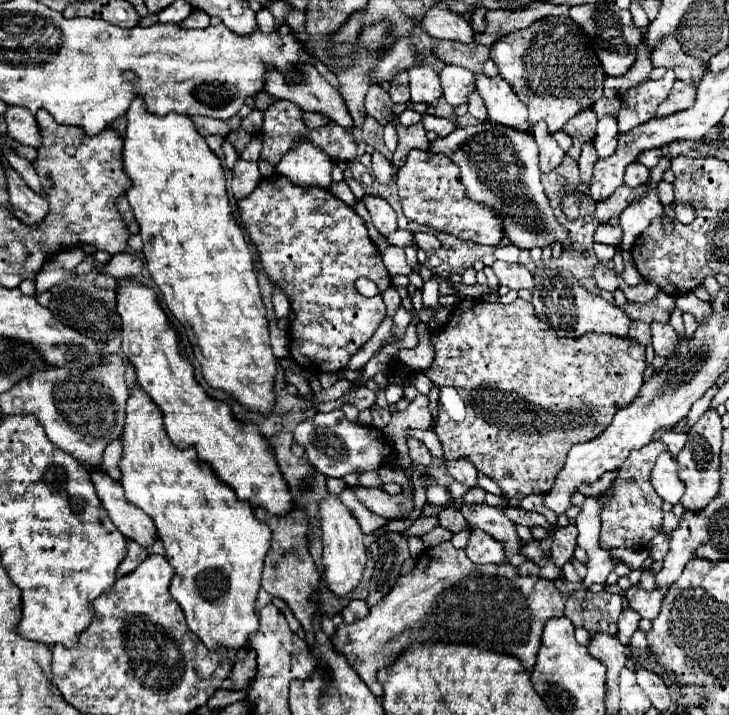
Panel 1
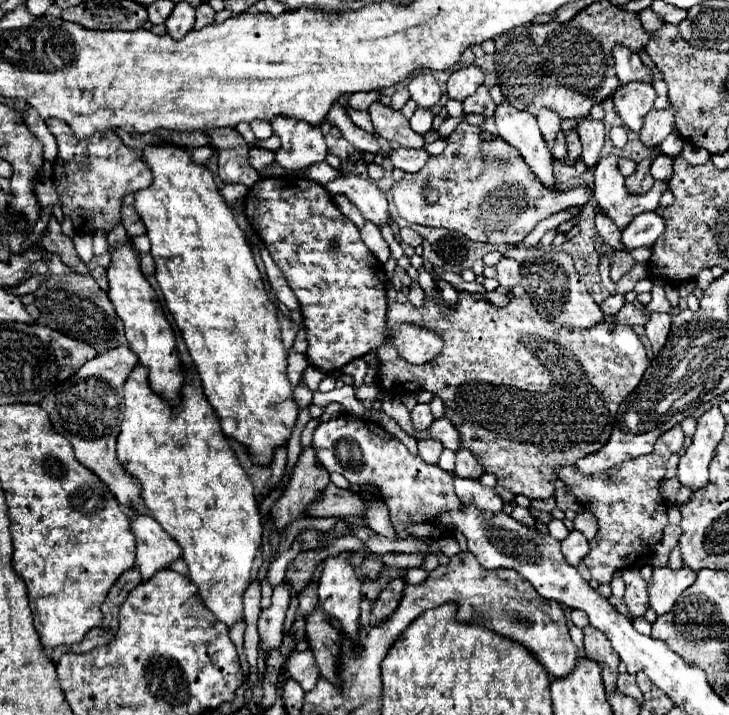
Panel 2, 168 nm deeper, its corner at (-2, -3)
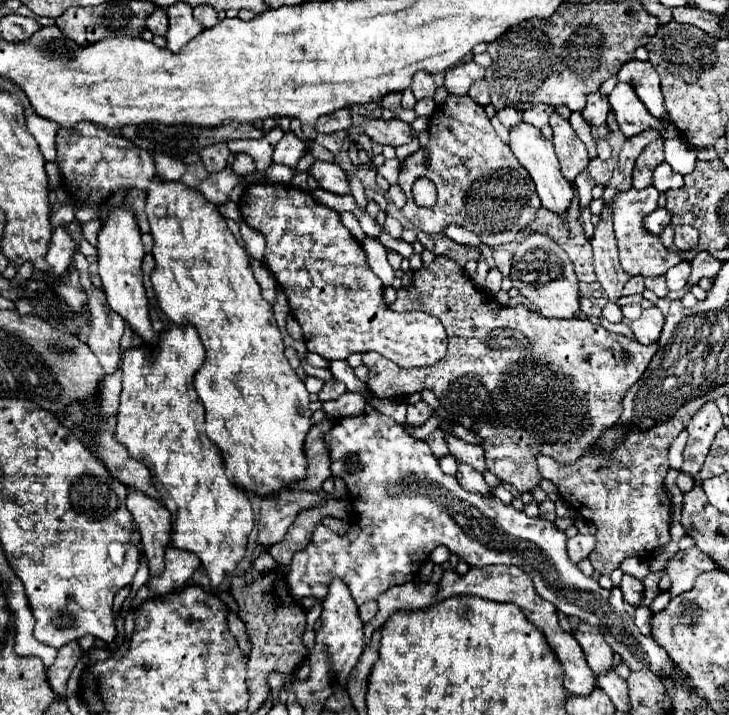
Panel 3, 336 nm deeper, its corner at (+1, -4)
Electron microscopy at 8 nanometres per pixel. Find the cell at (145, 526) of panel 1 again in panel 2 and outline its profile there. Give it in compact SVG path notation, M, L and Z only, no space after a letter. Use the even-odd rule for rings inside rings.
M132 516L130 530L136 536L136 566L140 568L144 580L148 580L152 572L168 568L172 560L180 558L180 546L176 540L150 516Z

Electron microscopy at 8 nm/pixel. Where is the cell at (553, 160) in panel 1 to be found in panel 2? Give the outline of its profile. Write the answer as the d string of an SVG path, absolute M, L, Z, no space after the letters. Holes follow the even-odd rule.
M540 110L540 114L536 116L538 118L538 126L540 126L540 132L548 144L548 148L552 150L554 148L554 140L556 140L556 134L560 132L560 118L552 112L552 110Z

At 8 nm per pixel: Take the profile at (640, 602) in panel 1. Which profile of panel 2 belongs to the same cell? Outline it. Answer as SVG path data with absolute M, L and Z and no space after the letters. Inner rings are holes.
M668 566L664 568L654 568L652 580L648 582L648 600L650 600L650 608L662 616L666 612L670 612L670 608L674 606L676 598L688 588L692 586L696 580L696 572L688 572L688 568L680 568L680 570L670 570Z

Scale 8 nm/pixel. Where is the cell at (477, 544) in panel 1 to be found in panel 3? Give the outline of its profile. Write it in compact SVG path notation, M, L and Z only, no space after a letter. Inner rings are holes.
M379 411L361 413L355 417L339 419L333 425L333 431L327 433L327 445L331 449L331 471L333 475L341 477L347 483L349 499L353 503L353 509L357 513L357 521L351 521L345 535L333 533L325 525L317 525L313 529L313 537L309 545L303 551L297 551L293 555L293 561L289 565L289 591L293 597L313 597L317 601L323 601L327 597L329 583L333 579L341 579L357 605L363 605L371 599L377 599L381 593L385 593L393 585L403 585L417 579L417 573L421 565L427 561L431 551L439 545L445 545L453 555L463 559L469 567L489 567L489 565L517 565L525 567L531 575L537 593L553 603L557 611L565 615L575 615L581 621L587 621L593 627L599 627L605 641L611 645L615 653L623 657L623 661L629 665L631 671L637 669L649 669L655 675L665 675L675 681L675 685L685 683L685 673L681 669L675 669L673 661L669 661L669 655L665 649L661 649L653 639L639 633L635 627L631 615L627 617L627 609L621 597L621 589L603 589L599 587L595 577L583 575L577 565L567 555L567 535L555 527L553 521L545 517L529 517L525 511L513 509L513 505L501 503L495 495L479 495L463 489L459 481L451 475L445 475L439 467L439 459L433 455L429 445L421 439L413 439L399 423L395 423L391 417L381 415Z

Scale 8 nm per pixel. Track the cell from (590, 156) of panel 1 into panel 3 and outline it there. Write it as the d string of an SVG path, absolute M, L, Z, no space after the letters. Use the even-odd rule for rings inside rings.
M597 91L597 93L589 95L587 107L583 109L583 117L589 121L591 127L599 127L601 123L605 123L609 111L611 111L611 105L609 105L607 95L603 95L601 91Z

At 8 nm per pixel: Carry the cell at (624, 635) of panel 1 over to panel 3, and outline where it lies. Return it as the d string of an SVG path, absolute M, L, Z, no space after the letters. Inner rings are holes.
M623 575L619 589L623 591L623 599L625 599L629 605L637 607L637 605L641 603L641 591L643 591L643 583L641 583L639 579L635 579L635 577L631 577L631 575Z

